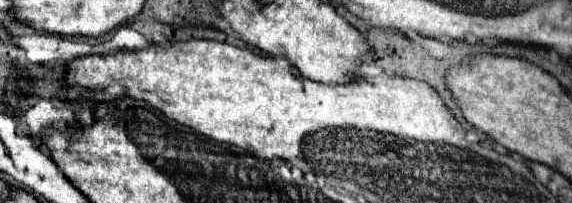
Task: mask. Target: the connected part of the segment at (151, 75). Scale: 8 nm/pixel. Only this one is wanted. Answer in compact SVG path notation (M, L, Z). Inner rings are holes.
M211 40L149 44L145 50L119 50L81 56L67 64L65 80L69 90L57 94L59 100L77 102L83 98L93 102L111 102L125 96L133 100L145 100L167 118L193 128L215 142L239 146L259 158L279 158L291 166L297 166L303 174L305 164L301 164L301 138L309 138L309 132L321 132L321 136L325 136L325 128L357 128L357 132L373 132L377 136L395 136L417 142L461 144L465 140L465 130L461 124L443 106L443 100L437 96L437 92L425 82L387 76L383 72L379 76L357 76L357 80L349 84L319 84L303 78L285 58L265 58L245 48Z

